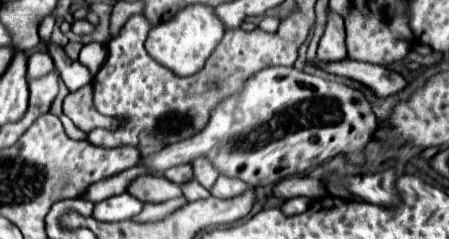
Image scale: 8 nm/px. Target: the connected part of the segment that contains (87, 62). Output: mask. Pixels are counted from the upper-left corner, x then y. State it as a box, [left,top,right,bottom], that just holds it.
[79,42,107,74]

